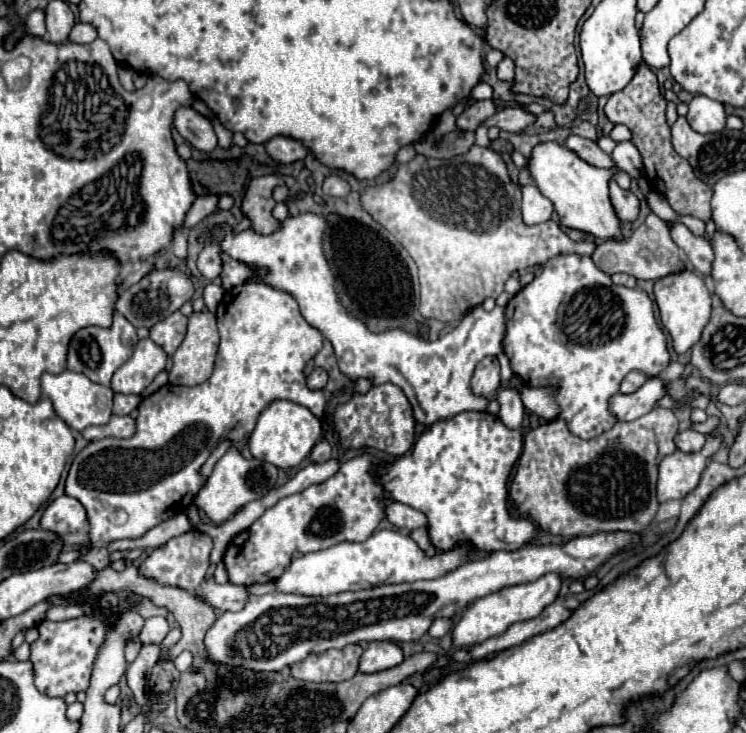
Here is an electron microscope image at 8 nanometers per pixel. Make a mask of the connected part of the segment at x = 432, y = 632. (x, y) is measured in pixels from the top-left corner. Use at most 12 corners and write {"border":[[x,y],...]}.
{"border":[[439,617],[433,621],[428,633],[441,638],[451,631],[453,619]]}

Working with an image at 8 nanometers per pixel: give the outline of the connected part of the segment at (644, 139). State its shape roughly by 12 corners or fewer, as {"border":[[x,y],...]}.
{"border":[[647,63],[605,113],[633,131],[649,187],[673,211],[711,219],[713,189],[671,145]]}

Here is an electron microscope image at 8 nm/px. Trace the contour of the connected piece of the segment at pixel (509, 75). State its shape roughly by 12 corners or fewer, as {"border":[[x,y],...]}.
{"border":[[509,57],[497,65],[497,77],[501,81],[513,81],[515,65]]}

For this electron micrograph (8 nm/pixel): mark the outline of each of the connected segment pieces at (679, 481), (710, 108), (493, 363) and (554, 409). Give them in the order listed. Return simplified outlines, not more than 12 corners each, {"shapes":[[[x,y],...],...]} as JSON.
{"shapes":[[[721,437],[699,453],[675,451],[659,463],[659,503],[691,493]],[[695,95],[687,121],[697,133],[717,133],[725,127],[719,101]],[[497,357],[477,365],[471,383],[477,395],[491,395],[501,383]],[[555,387],[521,389],[525,409],[545,421],[561,413]]]}

